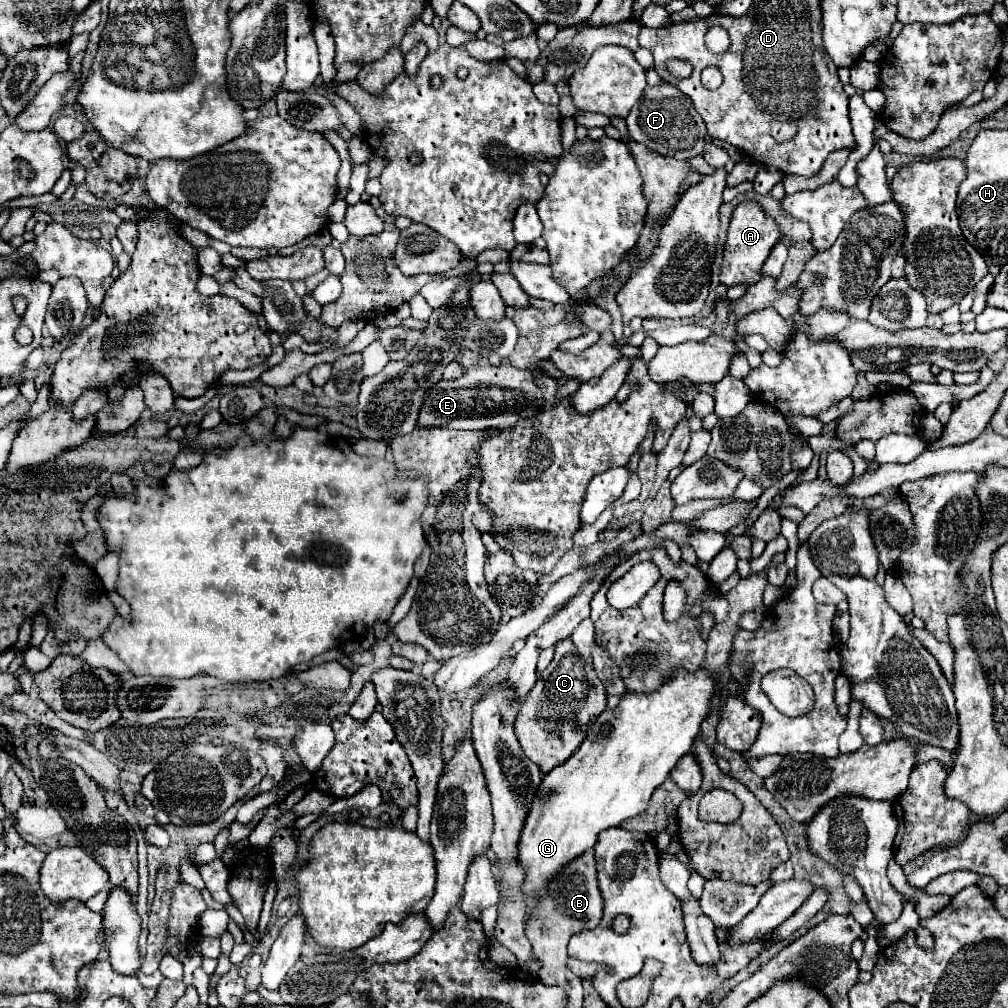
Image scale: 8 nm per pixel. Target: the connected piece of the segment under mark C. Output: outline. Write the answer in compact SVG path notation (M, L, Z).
M564 638L556 644L554 660L542 672L542 678L536 680L534 688L526 696L516 722L514 732L524 750L524 754L538 764L542 772L550 772L554 766L562 764L570 754L578 748L578 742L586 736L586 730L594 718L606 706L606 692L604 684L596 676L590 662L586 662L574 642Z

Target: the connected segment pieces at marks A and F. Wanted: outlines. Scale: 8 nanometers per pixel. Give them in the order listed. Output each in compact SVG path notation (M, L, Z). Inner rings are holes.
M756 202L738 204L736 210L732 212L732 220L728 228L728 242L724 246L724 262L722 262L722 272L720 272L722 284L752 286L754 282L758 282L762 276L762 264L778 240L782 240L782 232L772 222L772 218L768 218L760 210Z
M654 68L646 70L646 78L648 78L648 86L644 90L642 100L634 104L634 108L626 116L630 138L662 156L670 156L678 160L690 160L694 156L700 156L706 146L706 138L704 138L706 130L702 128L702 118L696 112L690 98L684 92L680 92L674 84L660 80Z

